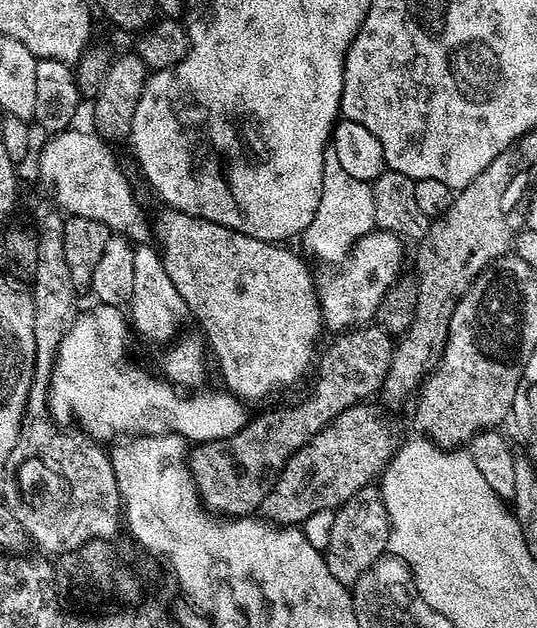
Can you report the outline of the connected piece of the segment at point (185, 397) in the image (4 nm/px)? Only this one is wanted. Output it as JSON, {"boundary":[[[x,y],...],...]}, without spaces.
{"boundary":[[[98,302],[90,311],[83,310],[66,329],[65,336],[57,349],[53,374],[50,377],[48,394],[48,414],[54,420],[74,419],[88,438],[94,441],[116,440],[118,437],[142,437],[147,435],[181,435],[190,444],[219,441],[239,433],[249,422],[250,412],[245,412],[246,404],[228,390],[182,393],[168,379],[152,375],[129,360],[129,335],[131,327],[120,306]]]}

